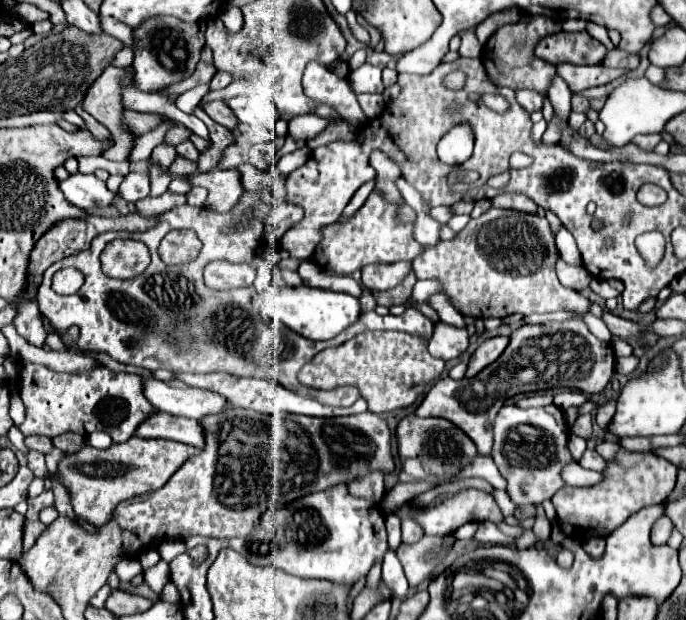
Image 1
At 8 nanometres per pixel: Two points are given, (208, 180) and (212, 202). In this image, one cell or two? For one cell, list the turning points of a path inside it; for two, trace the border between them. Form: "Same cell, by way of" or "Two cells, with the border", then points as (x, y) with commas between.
Same cell, by way of (214, 198)

